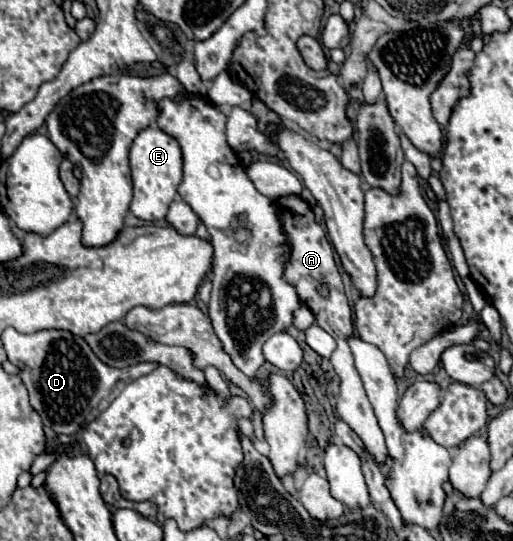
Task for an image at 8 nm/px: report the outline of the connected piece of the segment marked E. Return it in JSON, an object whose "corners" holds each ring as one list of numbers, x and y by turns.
{"corners":[[148,127,138,133,130,147,130,167,132,167,132,183,134,197,130,203,130,211,144,221,160,221,166,217,170,203,178,193,178,185,182,179,182,155,180,143,172,139,172,135,164,135,160,127]]}

